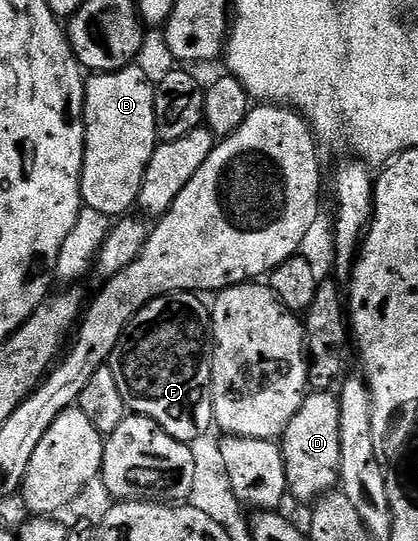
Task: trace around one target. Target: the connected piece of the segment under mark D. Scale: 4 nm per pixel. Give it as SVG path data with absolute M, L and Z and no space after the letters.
M312 392L303 400L301 411L293 415L289 427L283 432L281 448L287 472L290 496L299 501L314 503L339 485L341 467L341 411L334 392Z

